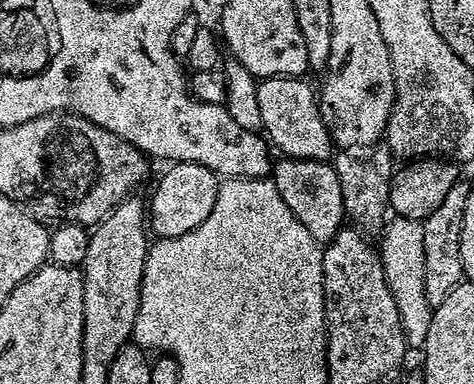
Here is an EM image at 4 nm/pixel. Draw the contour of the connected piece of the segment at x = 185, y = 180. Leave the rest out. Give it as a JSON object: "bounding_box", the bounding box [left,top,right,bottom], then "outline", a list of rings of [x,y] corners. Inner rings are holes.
{"bounding_box":[150,162,221,239],"outline":[[[174,162],[167,169],[152,194],[152,202],[150,198],[150,230],[153,235],[156,233],[157,239],[177,238],[198,228],[198,224],[214,212],[214,204],[220,195],[221,179],[202,164]]]}

